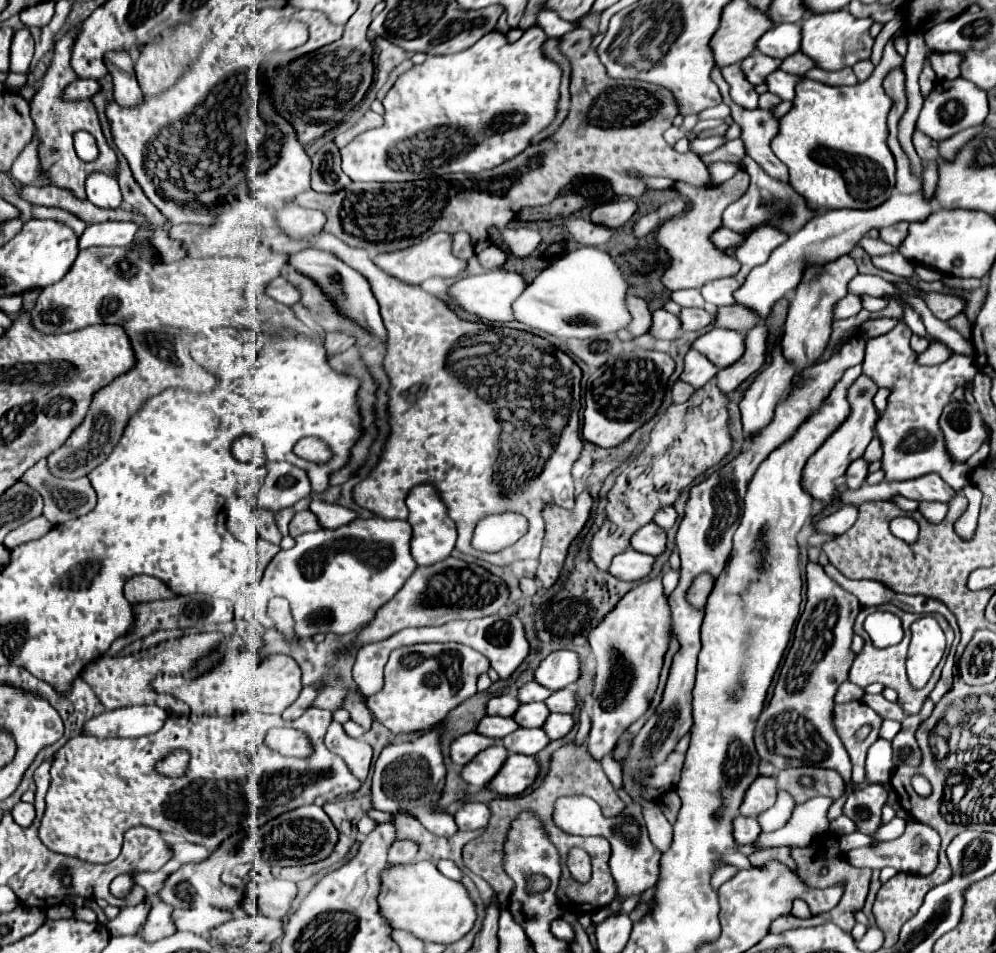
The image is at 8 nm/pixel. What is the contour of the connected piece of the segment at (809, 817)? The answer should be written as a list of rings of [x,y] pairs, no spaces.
[[[817,796],[807,800],[805,804],[797,806],[789,822],[769,834],[759,834],[759,838],[753,842],[757,850],[773,848],[773,846],[807,846],[815,838],[825,836],[829,832],[829,818],[827,810],[833,804],[831,798]]]

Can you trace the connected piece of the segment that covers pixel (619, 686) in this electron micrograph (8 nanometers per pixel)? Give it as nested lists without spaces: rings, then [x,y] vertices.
[[[669,562],[663,566],[661,574],[649,582],[643,582],[629,590],[591,632],[589,644],[597,660],[593,706],[591,706],[591,732],[587,748],[601,760],[613,750],[621,734],[649,708],[653,694],[657,690],[659,674],[663,668],[665,652],[669,650],[669,640],[675,636],[671,628],[671,608],[667,596],[663,594],[661,578],[669,570]]]

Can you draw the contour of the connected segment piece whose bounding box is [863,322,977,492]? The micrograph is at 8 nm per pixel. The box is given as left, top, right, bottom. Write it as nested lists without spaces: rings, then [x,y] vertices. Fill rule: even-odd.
[[[899,322],[891,332],[865,342],[863,374],[867,374],[877,386],[891,388],[887,410],[875,428],[883,446],[881,468],[885,472],[885,480],[889,482],[903,482],[937,472],[955,492],[959,492],[969,484],[971,468],[967,464],[955,464],[949,460],[937,420],[943,408],[951,402],[953,392],[957,388],[971,386],[977,366],[971,356],[963,354],[951,354],[949,360],[937,366],[919,366],[915,364],[917,354],[911,350],[909,338],[909,326]]]

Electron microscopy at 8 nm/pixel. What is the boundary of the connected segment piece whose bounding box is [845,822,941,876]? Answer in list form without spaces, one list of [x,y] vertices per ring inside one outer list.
[[[907,822],[907,830],[903,836],[899,836],[891,842],[877,842],[873,846],[853,848],[845,856],[851,866],[893,866],[899,872],[929,876],[933,872],[933,868],[937,866],[939,844],[941,844],[941,838],[935,830],[931,830],[929,826],[925,826],[921,822]]]

